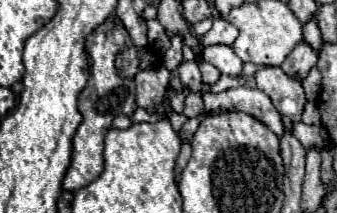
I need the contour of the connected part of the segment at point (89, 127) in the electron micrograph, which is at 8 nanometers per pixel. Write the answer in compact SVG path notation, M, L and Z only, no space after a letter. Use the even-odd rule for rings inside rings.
M108 18L104 24L100 24L88 38L86 38L86 54L90 60L90 78L86 88L82 90L78 98L78 110L82 114L82 124L78 126L74 140L72 140L72 162L66 170L66 176L62 180L62 188L68 192L76 192L84 188L86 184L94 182L104 168L104 136L112 124L112 118L116 114L128 114L132 116L136 102L134 102L134 80L120 78L114 68L114 56L120 50L128 48L128 32L124 30L122 22L118 18Z

